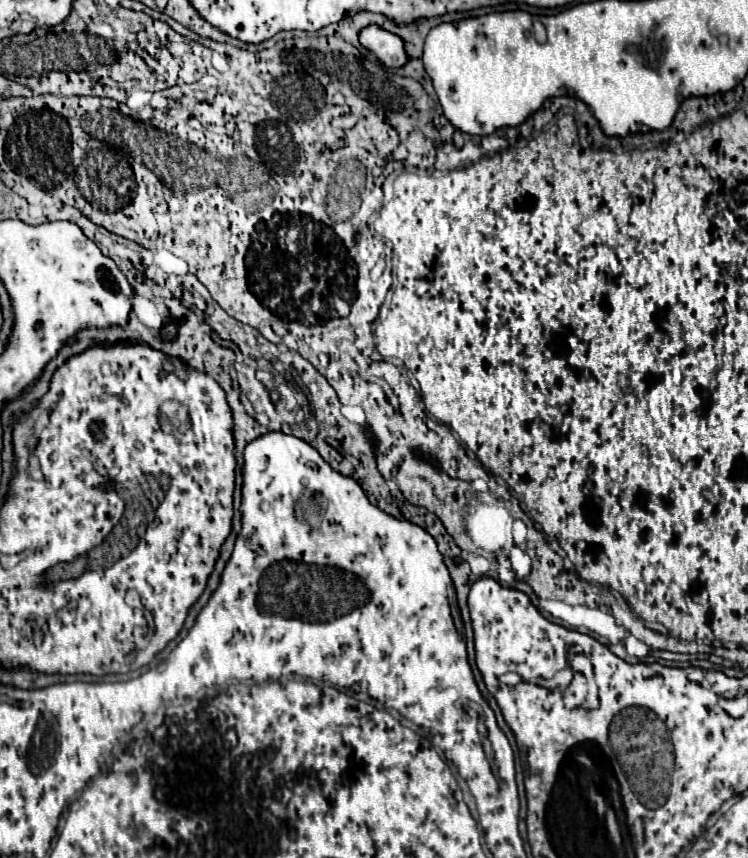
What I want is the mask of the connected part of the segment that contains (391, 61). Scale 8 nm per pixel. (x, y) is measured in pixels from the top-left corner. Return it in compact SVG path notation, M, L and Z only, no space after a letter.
M375 23L359 31L359 43L389 69L405 67L409 61L409 55L405 51L405 41L399 35L385 31Z

